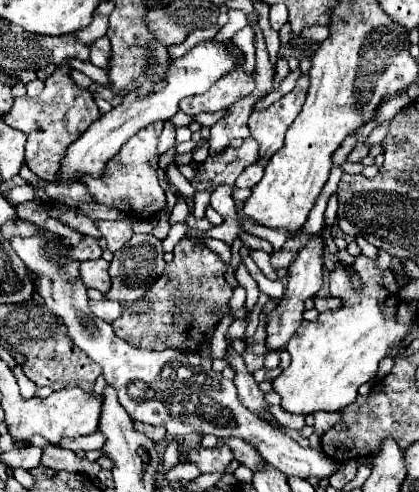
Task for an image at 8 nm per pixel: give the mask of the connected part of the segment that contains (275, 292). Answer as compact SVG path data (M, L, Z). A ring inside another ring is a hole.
M249 255L243 258L242 262L246 266L253 279L257 282L261 292L267 294L269 297L277 301L280 301L283 298L285 286L281 281L271 281L266 278Z

